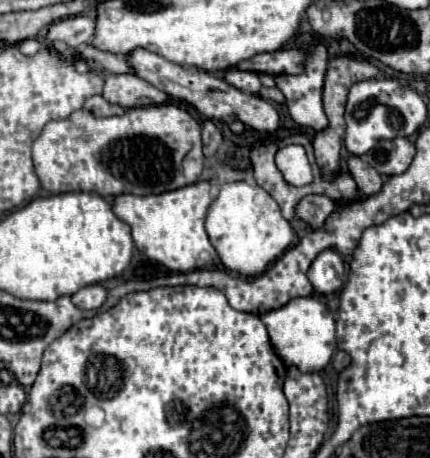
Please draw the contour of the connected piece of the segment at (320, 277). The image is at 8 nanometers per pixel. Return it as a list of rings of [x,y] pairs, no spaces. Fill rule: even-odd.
[[[325,249],[311,263],[311,267],[307,271],[307,277],[309,277],[309,281],[311,281],[311,285],[317,293],[321,293],[321,295],[337,293],[343,285],[343,279],[345,279],[343,259],[339,257],[337,251]]]

